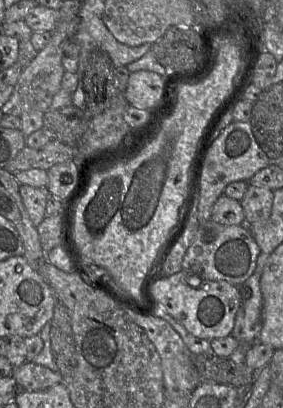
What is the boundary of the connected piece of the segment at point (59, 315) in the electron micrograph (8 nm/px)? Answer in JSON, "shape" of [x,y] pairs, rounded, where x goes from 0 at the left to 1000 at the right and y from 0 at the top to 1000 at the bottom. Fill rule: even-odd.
{"shape":[[[201,738],[180,784],[145,806],[134,824],[155,838],[155,853],[117,885],[187,909],[208,912],[226,934],[251,934],[272,897],[272,863],[258,824],[251,782],[233,752]]]}

